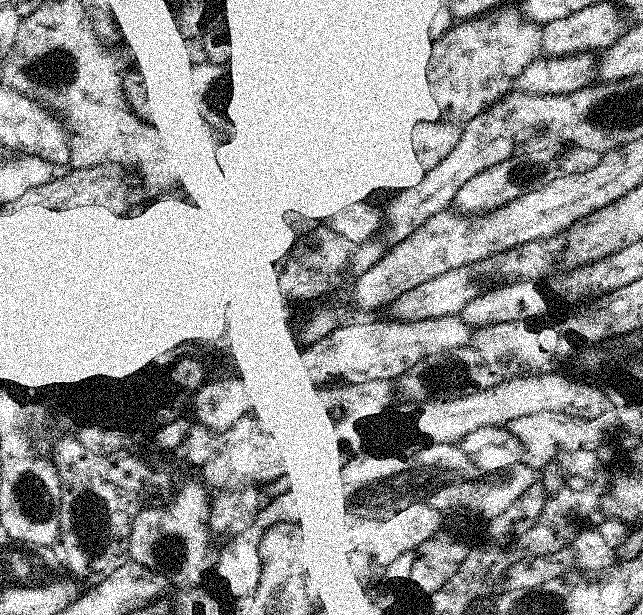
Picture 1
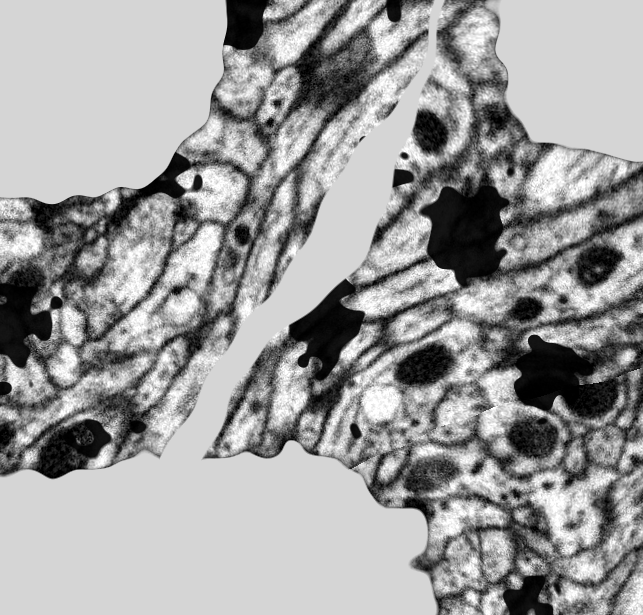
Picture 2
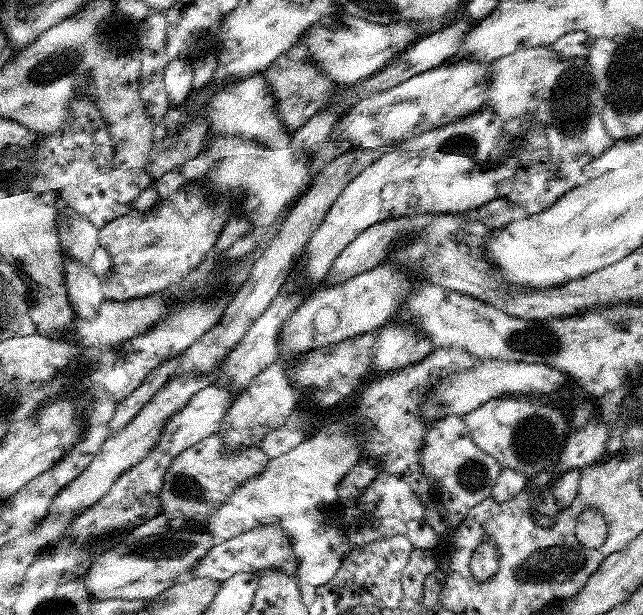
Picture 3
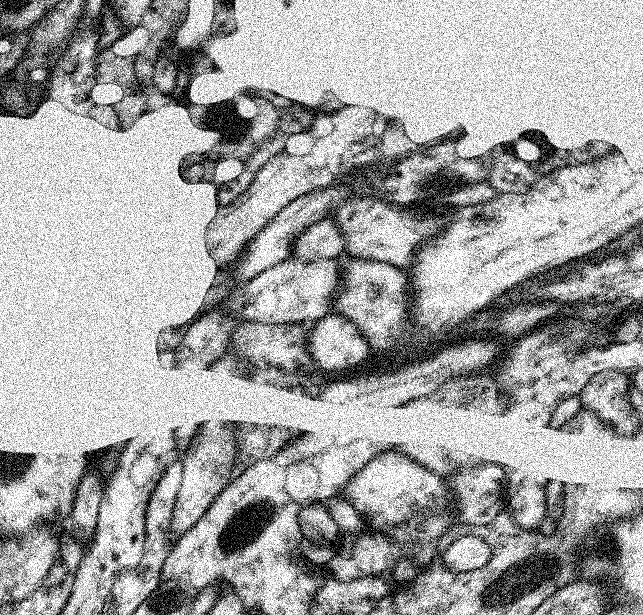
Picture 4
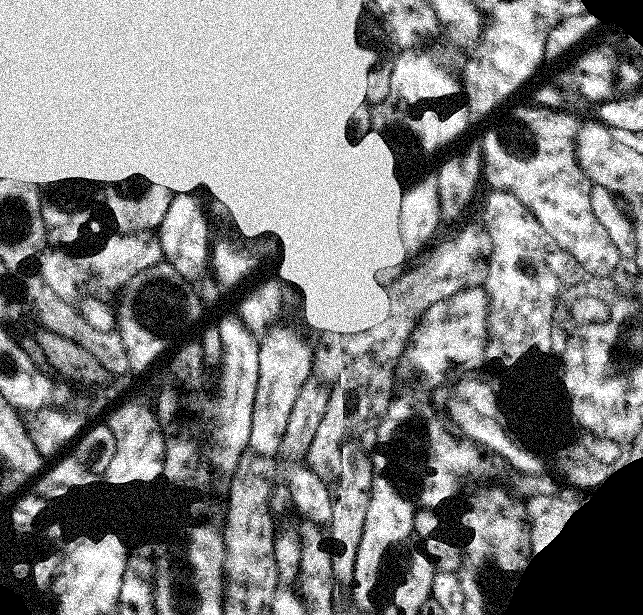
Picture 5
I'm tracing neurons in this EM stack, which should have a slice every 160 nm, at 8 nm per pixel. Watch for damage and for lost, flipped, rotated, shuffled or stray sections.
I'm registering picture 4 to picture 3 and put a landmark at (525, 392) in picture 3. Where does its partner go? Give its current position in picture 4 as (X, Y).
(490, 363)

